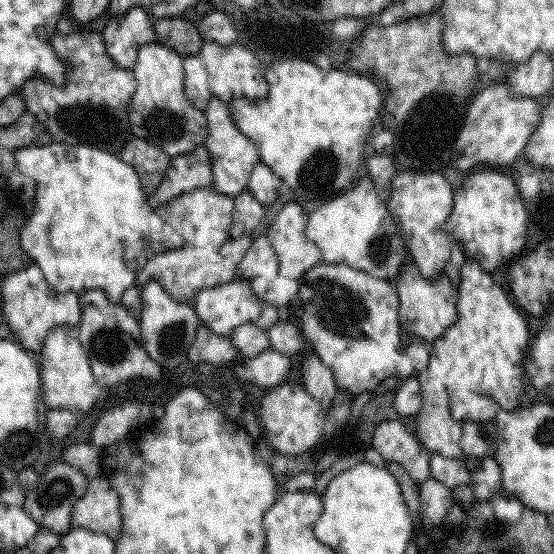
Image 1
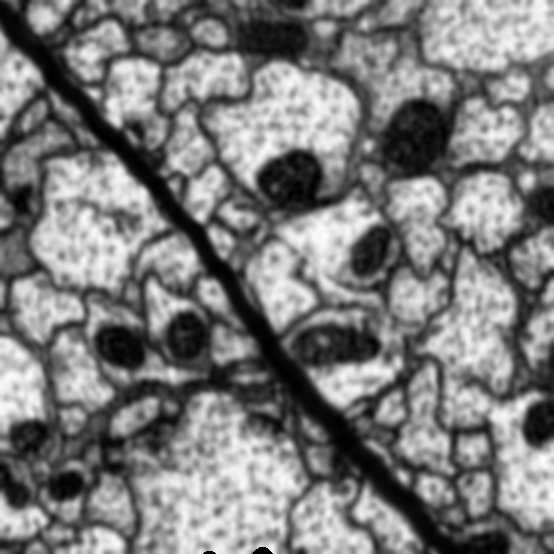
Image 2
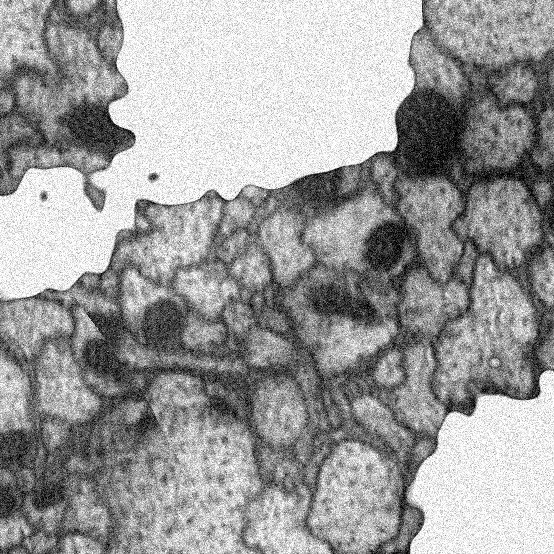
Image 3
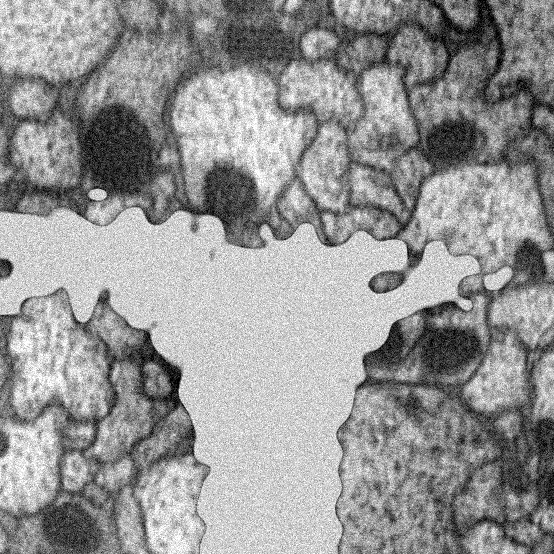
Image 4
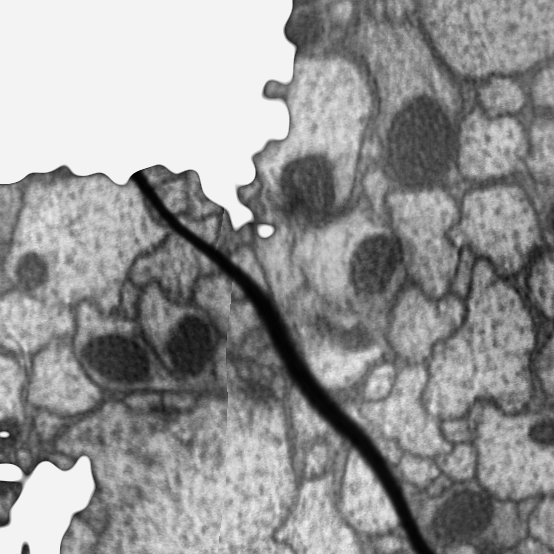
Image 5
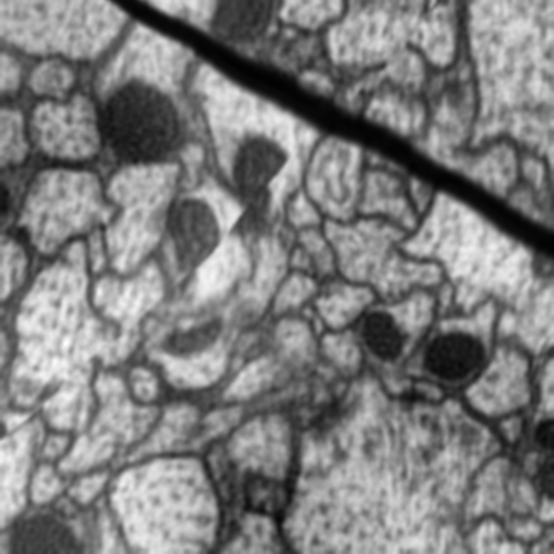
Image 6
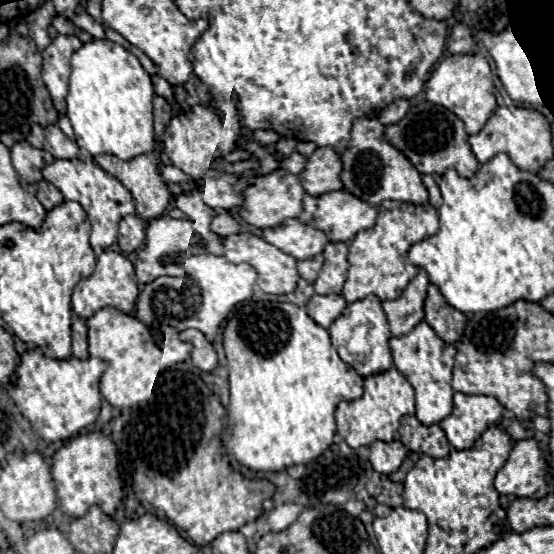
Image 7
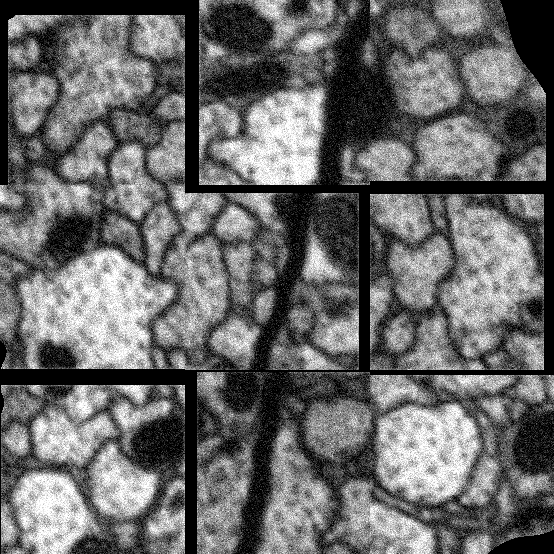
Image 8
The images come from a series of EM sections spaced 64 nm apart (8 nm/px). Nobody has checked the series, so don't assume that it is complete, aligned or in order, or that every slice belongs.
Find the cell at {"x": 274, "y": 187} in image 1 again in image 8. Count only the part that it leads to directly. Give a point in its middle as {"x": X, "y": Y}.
{"x": 238, "y": 225}

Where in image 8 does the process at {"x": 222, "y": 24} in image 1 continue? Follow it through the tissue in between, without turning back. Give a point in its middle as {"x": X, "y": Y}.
{"x": 177, "y": 108}

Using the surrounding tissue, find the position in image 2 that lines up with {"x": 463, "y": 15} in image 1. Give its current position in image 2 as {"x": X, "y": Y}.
{"x": 439, "y": 27}

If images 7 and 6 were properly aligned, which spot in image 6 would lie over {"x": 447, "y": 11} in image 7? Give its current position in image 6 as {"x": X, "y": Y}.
{"x": 507, "y": 461}

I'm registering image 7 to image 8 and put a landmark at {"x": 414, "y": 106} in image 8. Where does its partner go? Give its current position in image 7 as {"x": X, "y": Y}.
{"x": 96, "y": 446}

